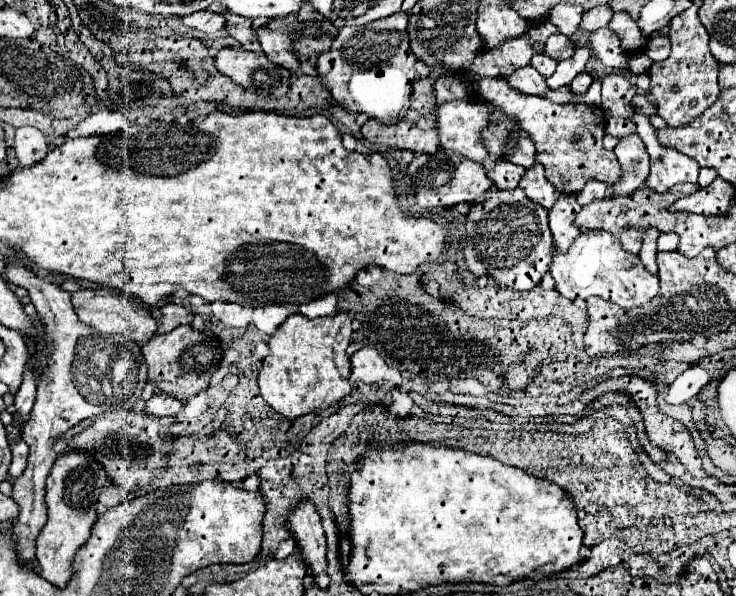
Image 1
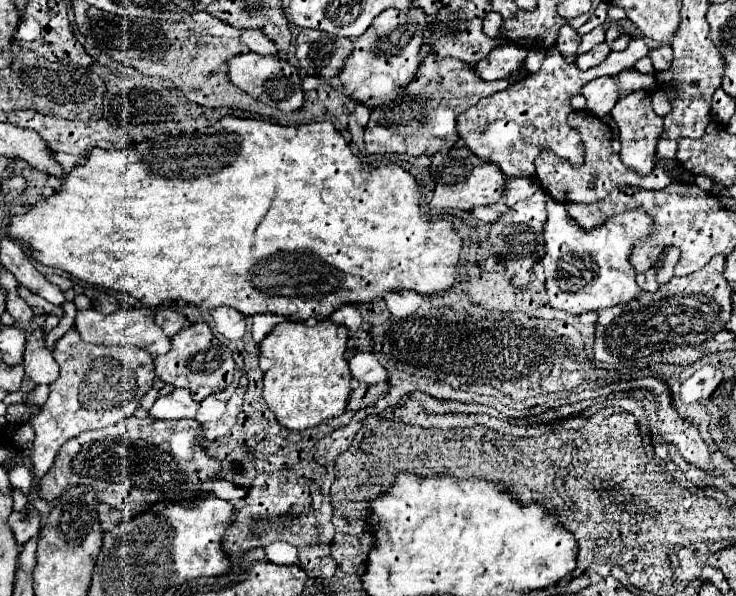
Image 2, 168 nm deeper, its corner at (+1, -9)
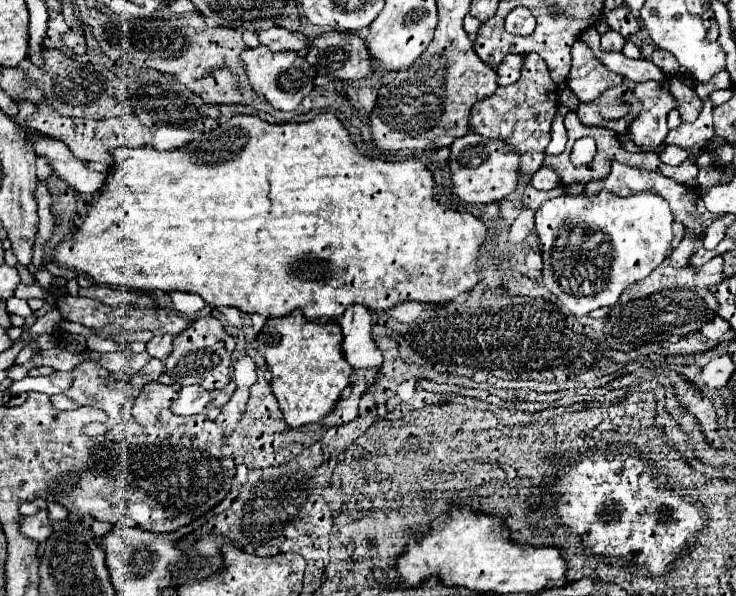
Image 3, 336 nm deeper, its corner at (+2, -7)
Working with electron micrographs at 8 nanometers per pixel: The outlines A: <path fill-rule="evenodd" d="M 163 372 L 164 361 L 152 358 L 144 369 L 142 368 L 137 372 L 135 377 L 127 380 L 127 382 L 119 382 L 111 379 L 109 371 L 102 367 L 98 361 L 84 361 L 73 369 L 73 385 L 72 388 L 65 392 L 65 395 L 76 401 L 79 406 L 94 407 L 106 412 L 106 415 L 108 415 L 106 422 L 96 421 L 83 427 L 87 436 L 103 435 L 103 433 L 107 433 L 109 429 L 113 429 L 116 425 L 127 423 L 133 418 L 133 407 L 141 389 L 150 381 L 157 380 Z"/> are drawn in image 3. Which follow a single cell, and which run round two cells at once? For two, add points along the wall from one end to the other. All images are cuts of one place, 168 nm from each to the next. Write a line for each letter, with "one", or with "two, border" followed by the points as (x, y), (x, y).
A: one

